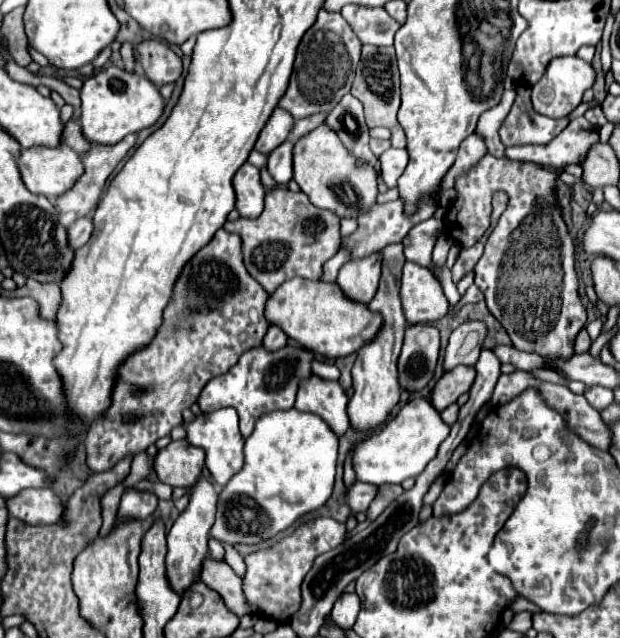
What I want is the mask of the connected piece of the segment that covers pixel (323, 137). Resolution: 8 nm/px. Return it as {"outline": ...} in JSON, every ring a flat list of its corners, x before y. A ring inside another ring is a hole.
{"outline":[[324,125,316,127,314,131,310,131,308,135,304,135,302,139,296,141,296,145,294,145,294,179,300,185,302,193,308,195,312,205,316,205,320,209,328,209,334,215,338,215,340,219,344,219,344,217,358,219,358,215,368,213,374,207,376,195,378,195,378,171,372,165,358,165,358,159,342,145,338,135,330,127,324,127]]}

